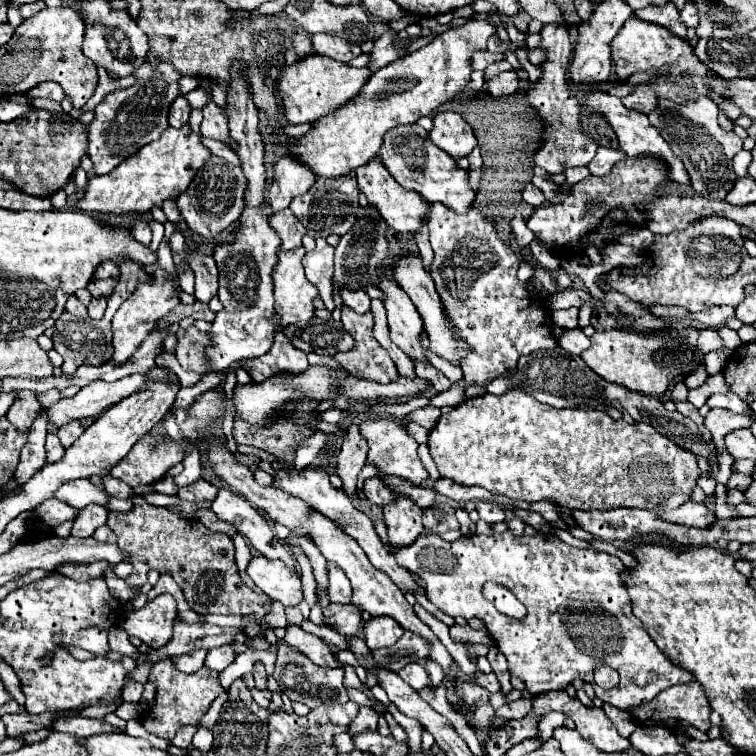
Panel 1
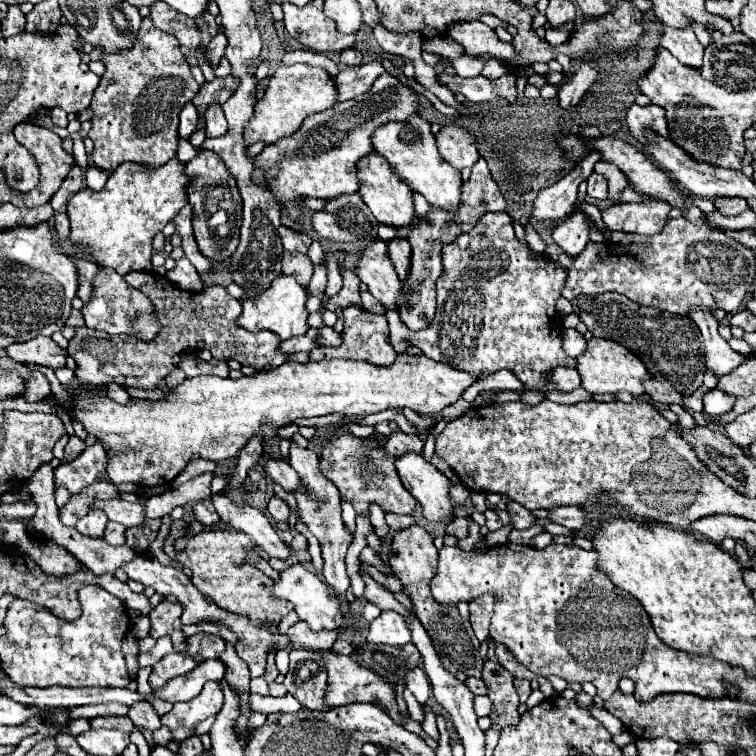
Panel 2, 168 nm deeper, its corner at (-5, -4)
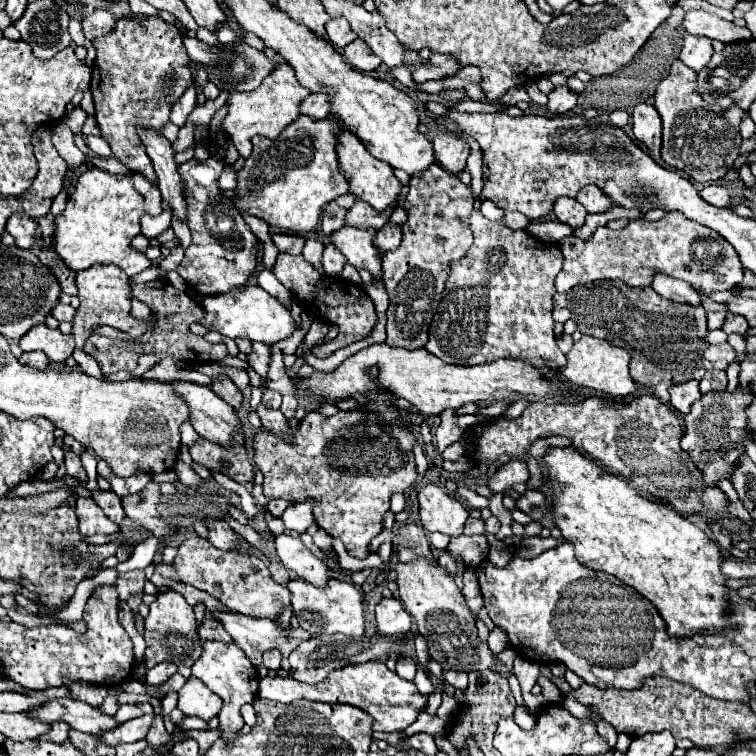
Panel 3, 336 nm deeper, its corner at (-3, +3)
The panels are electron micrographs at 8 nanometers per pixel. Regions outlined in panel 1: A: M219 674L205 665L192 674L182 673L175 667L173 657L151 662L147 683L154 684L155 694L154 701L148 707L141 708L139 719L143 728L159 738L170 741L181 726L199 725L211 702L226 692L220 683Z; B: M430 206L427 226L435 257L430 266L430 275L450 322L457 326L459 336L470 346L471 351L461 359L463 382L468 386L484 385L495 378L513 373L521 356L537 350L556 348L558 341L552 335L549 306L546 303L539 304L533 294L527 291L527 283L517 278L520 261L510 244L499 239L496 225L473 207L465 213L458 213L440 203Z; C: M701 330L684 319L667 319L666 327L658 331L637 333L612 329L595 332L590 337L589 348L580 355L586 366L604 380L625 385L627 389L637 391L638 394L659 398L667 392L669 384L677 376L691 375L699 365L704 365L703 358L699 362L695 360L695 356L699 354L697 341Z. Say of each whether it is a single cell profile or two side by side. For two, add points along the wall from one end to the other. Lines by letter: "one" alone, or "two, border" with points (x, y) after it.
A: one
B: one
C: one

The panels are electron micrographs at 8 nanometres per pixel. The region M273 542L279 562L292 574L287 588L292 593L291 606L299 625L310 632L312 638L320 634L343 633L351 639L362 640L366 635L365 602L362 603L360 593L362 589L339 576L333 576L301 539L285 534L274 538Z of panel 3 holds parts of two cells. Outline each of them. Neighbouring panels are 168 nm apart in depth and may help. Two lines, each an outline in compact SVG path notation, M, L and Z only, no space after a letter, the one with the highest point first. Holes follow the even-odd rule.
M285 534L274 538L273 542L279 562L289 569L292 577L321 586L333 576L301 539Z
M332 576L325 584L316 586L308 581L292 577L287 584L292 593L291 606L299 625L310 632L312 638L320 634L343 633L346 637L362 640L366 631L365 602L362 603L362 589L339 576Z

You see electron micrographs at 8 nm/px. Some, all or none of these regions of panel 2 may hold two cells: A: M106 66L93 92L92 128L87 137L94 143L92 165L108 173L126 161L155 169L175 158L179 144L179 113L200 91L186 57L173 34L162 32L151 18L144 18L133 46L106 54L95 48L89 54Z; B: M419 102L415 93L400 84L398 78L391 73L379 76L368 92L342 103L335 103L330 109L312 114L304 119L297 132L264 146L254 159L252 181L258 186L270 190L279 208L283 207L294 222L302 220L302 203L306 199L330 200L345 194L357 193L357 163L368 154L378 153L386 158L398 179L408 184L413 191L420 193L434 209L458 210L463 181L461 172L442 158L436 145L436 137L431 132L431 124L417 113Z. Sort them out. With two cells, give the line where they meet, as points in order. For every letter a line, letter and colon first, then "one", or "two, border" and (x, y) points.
A: one
B: two, border (416, 113), (400, 120), (382, 123), (370, 136), (375, 152)

